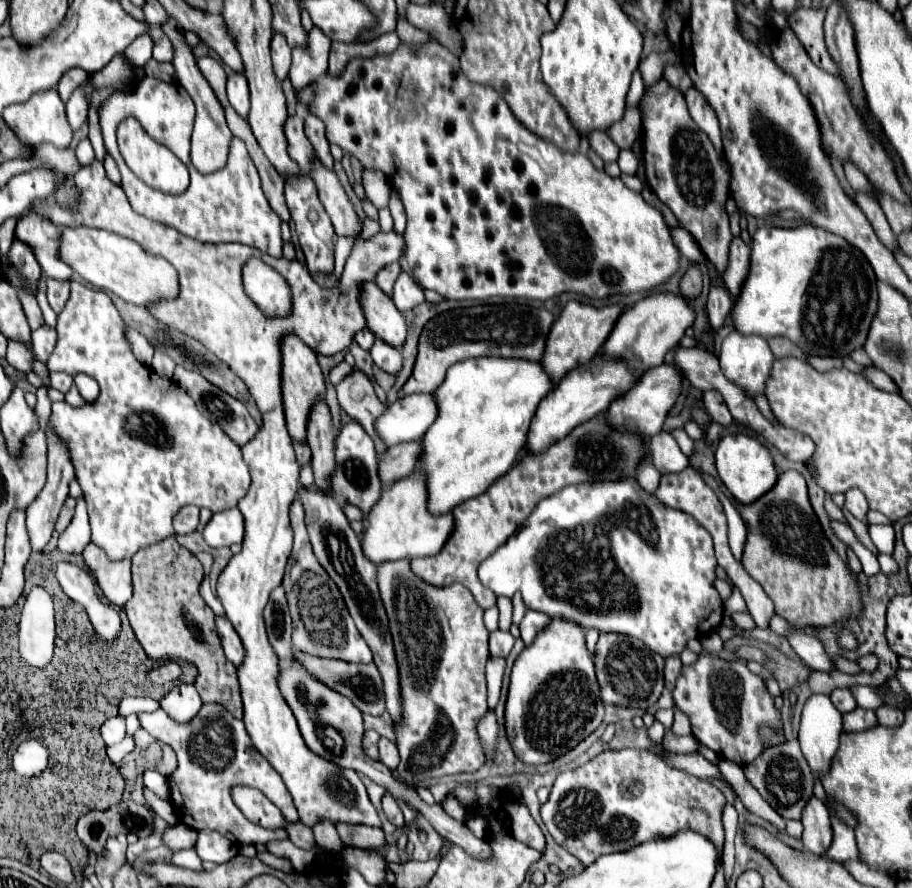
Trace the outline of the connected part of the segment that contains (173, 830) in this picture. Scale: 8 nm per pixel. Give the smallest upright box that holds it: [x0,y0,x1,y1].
[163,823,197,853]

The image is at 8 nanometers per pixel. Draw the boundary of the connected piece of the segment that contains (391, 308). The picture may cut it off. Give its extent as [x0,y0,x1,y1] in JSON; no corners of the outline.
[359,281,407,349]

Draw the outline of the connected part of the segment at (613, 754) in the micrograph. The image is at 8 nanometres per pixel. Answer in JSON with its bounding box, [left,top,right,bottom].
[541,747,726,865]

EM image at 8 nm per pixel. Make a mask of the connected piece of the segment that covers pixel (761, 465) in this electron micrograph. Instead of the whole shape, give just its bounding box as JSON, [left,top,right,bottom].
[715,433,777,503]

